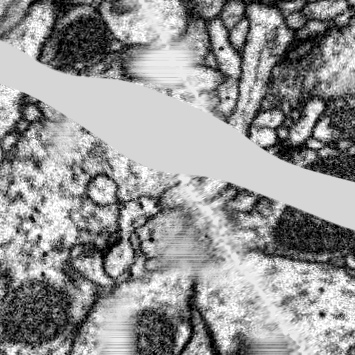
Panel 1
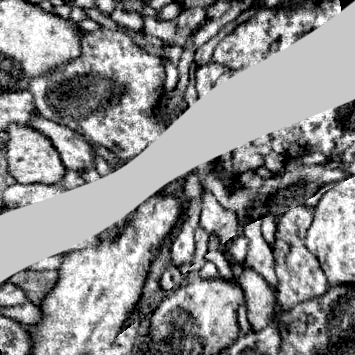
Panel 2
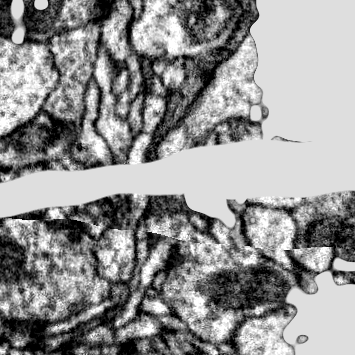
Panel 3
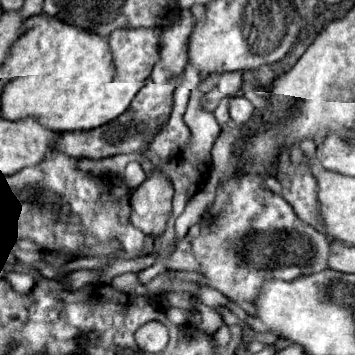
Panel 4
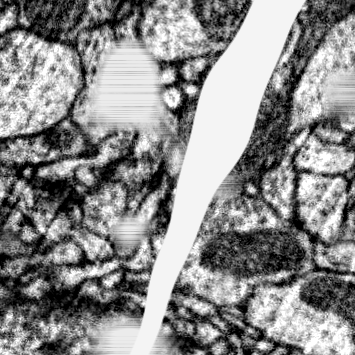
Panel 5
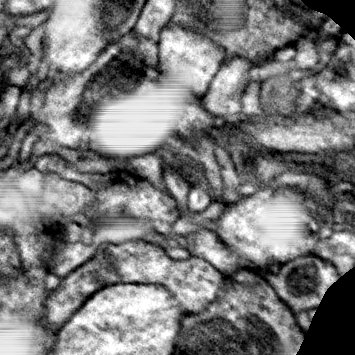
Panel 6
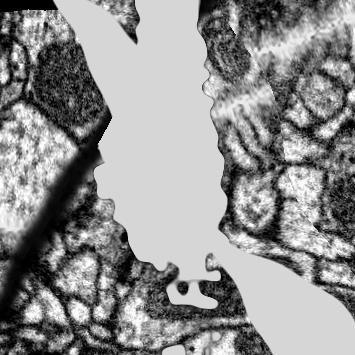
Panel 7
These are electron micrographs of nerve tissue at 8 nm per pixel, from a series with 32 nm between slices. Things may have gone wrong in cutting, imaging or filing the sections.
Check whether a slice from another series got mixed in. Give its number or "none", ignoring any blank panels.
1

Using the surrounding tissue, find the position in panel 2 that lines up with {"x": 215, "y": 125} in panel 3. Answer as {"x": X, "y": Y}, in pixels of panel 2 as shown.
{"x": 122, "y": 240}

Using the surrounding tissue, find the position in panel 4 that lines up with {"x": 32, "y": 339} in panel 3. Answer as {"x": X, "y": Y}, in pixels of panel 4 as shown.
{"x": 61, "y": 270}

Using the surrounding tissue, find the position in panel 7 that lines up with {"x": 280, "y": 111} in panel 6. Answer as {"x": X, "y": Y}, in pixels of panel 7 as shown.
{"x": 312, "y": 82}

